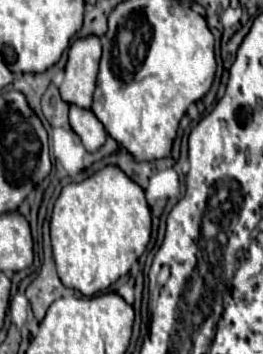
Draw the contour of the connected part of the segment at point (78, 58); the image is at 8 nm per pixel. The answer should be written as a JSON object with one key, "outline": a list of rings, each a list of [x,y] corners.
{"outline":[[[87,35],[73,41],[73,45],[69,47],[65,77],[59,87],[63,101],[75,103],[83,109],[91,107],[99,59],[101,59],[101,41],[97,35]]]}

